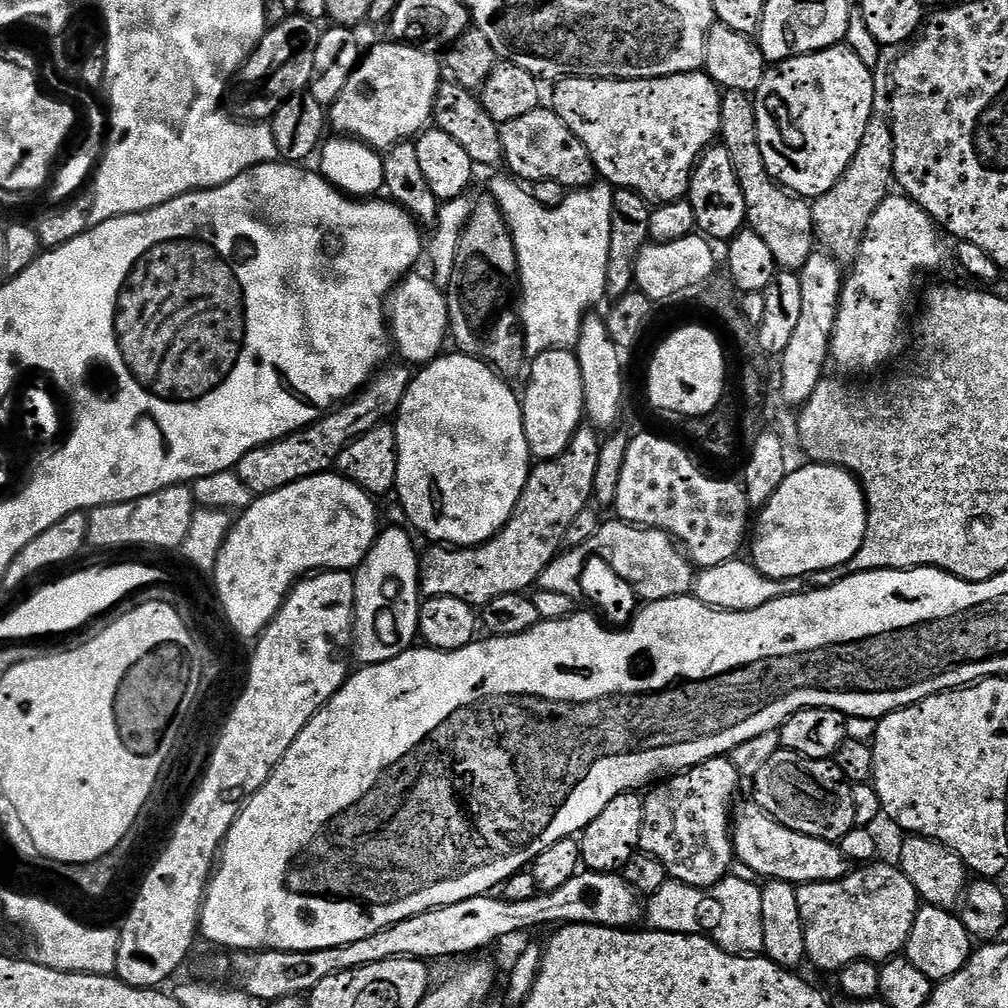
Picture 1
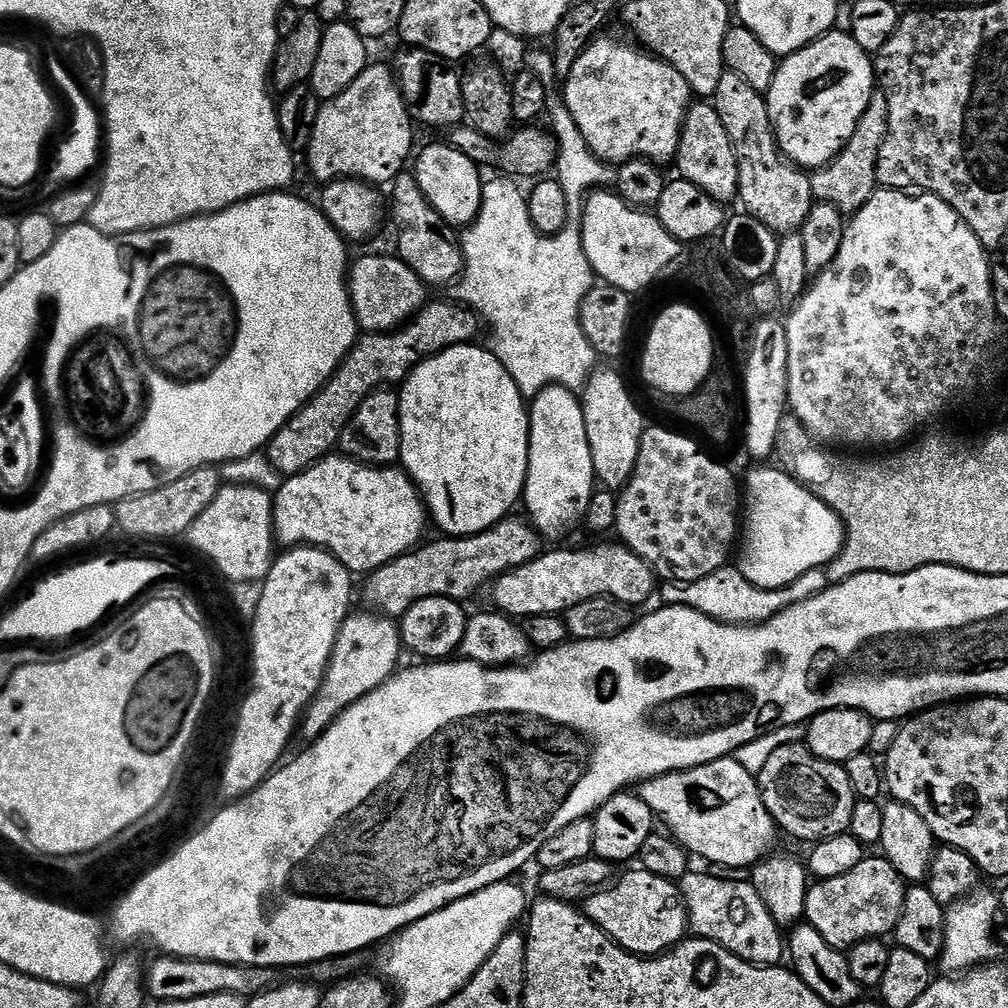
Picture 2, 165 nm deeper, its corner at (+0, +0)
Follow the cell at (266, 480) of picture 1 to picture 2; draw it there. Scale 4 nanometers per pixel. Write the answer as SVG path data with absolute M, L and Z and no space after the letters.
M436 300L433 304L432 301L425 303L424 307L403 328L397 328L394 332L369 332L361 335L351 350L344 355L344 361L336 368L336 373L331 376L327 384L296 415L285 422L268 441L266 455L274 466L274 470L278 470L281 477L287 478L302 474L308 468L314 467L319 460L323 460L339 445L340 435L346 422L350 422L350 418L358 410L358 406L362 406L362 402L372 391L381 386L403 385L420 361L429 360L431 356L436 356L459 344L473 343L477 339L475 336L479 334L480 328L482 329L482 321L463 303L455 303L447 304L444 300Z

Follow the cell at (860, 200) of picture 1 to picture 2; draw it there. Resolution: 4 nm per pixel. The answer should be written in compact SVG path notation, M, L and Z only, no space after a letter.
M877 90L873 92L870 106L866 106L866 114L862 114L850 142L846 142L844 149L825 168L815 169L811 173L812 194L819 203L834 206L845 214L854 214L870 202L872 195L878 191L878 154L882 150L882 142L886 142L889 122L890 106L886 106L886 94L883 90Z

